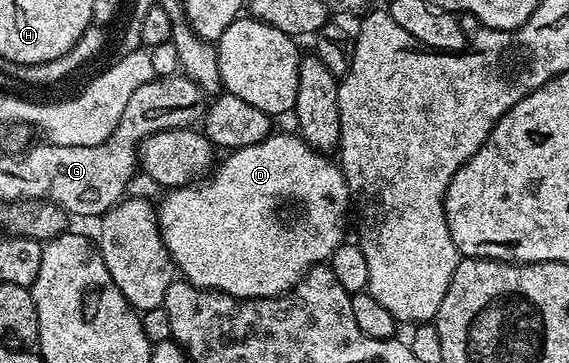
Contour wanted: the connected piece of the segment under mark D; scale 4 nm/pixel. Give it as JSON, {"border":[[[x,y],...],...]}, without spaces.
{"border":[[[278,132],[266,136],[261,142],[257,142],[253,146],[245,146],[229,151],[230,153],[223,161],[218,161],[214,171],[204,175],[198,181],[200,184],[197,184],[198,182],[188,182],[183,187],[170,189],[166,193],[168,196],[160,204],[158,202],[159,230],[164,245],[167,247],[168,254],[171,256],[178,275],[182,279],[188,280],[193,286],[210,288],[213,292],[224,292],[230,296],[236,296],[239,300],[260,300],[270,296],[281,296],[283,293],[291,291],[313,265],[327,264],[331,255],[337,250],[337,246],[344,243],[343,227],[347,224],[347,208],[349,212],[351,191],[347,188],[342,167],[330,155],[318,152],[315,148],[310,148],[303,141],[302,135],[294,134],[295,136],[290,136],[287,132]]]}

